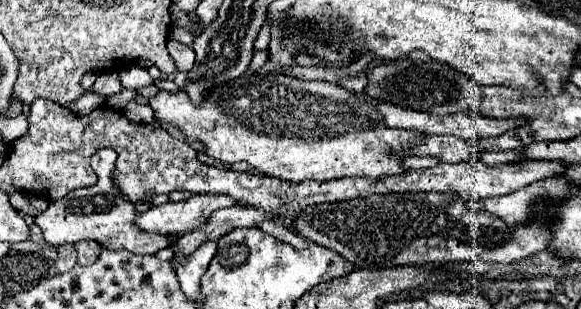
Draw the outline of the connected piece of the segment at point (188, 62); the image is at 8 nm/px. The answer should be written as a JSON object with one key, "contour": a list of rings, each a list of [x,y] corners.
{"contour":[[[168,39],[166,44],[174,64],[176,64],[176,72],[188,72],[194,64],[194,50],[190,46],[184,46],[174,39]]]}

